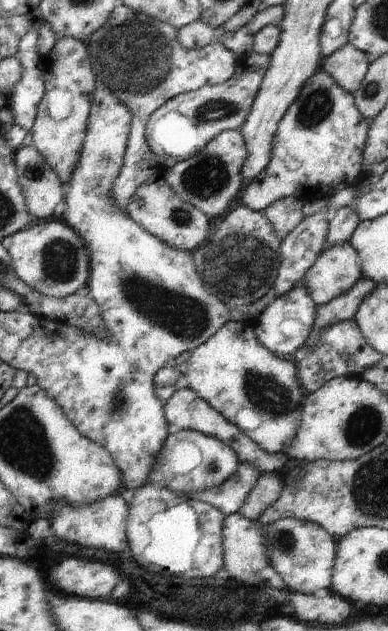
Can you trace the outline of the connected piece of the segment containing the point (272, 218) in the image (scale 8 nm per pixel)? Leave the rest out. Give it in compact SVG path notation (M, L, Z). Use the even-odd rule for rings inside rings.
M289 197L273 202L269 208L263 211L265 218L273 224L277 238L283 242L291 230L297 228L297 224L304 219L302 208L305 201L297 197Z

